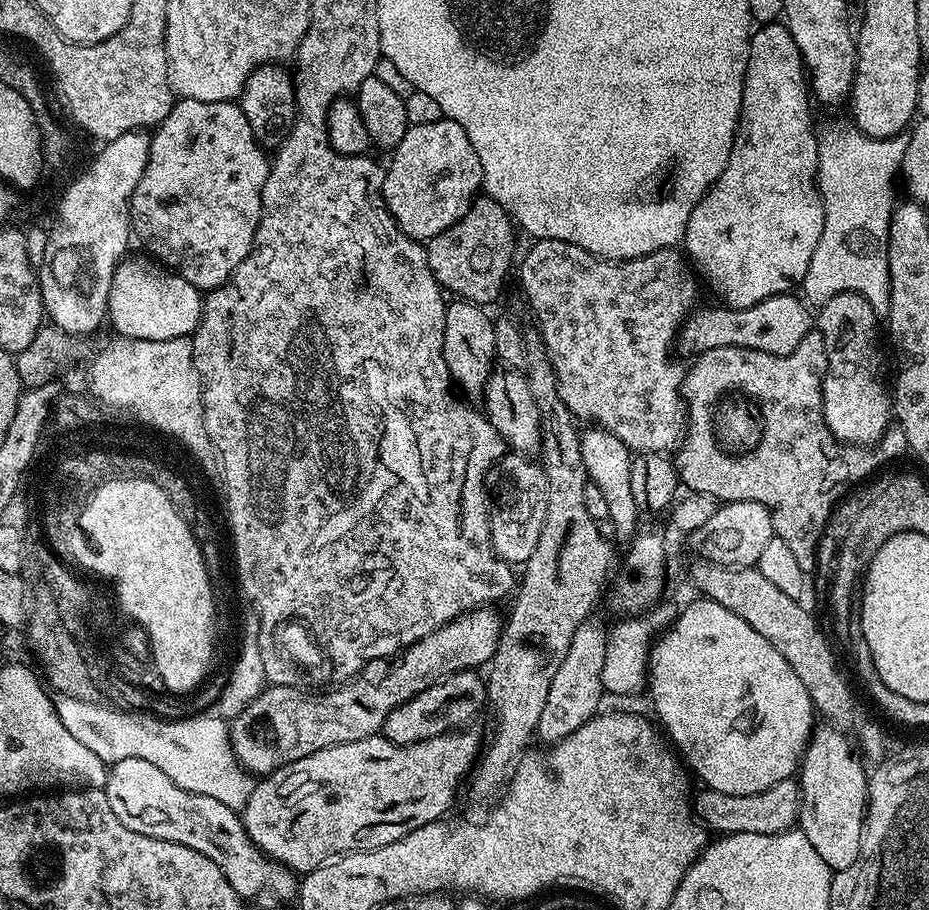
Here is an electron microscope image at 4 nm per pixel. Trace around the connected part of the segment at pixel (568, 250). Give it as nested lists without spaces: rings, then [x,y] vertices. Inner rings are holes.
[[[537,239],[533,244],[518,264],[520,288],[544,339],[562,402],[577,421],[592,420],[588,422],[614,434],[633,453],[668,454],[679,448],[686,431],[686,401],[682,395],[685,369],[668,357],[668,351],[674,348],[681,325],[698,304],[697,277],[685,253],[663,248],[633,260],[603,260],[570,242]]]

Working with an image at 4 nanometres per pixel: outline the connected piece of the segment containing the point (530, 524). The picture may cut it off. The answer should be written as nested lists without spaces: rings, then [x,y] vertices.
[[[509,451],[502,460],[505,474],[516,487],[516,513],[509,524],[492,524],[492,549],[501,560],[513,566],[523,566],[530,554],[534,554],[534,546],[538,546],[538,534],[542,534],[542,522],[546,518],[546,474],[543,467],[532,459],[531,455],[523,452]]]

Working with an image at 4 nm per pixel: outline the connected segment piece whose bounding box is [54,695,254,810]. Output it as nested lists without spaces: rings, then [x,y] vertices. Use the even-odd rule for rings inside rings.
[[[62,695],[55,697],[56,713],[62,718],[62,726],[82,742],[93,754],[98,754],[105,764],[114,766],[122,762],[122,758],[142,758],[146,762],[154,762],[174,786],[182,786],[182,790],[194,794],[206,794],[206,798],[218,798],[226,806],[237,810],[243,810],[252,793],[253,777],[240,767],[240,761],[232,752],[230,728],[219,715],[201,714],[199,716],[187,716],[185,720],[170,720],[161,722],[159,719],[143,720],[140,714],[129,714],[124,710],[117,710],[103,703],[91,704],[82,702],[78,698],[66,698]]]

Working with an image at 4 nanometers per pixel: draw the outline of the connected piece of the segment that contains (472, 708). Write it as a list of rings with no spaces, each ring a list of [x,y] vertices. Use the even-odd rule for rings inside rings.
[[[476,670],[455,672],[439,684],[422,690],[422,694],[410,698],[405,704],[386,714],[382,734],[395,744],[413,744],[426,738],[445,735],[472,722],[486,708],[486,680],[480,674]]]

